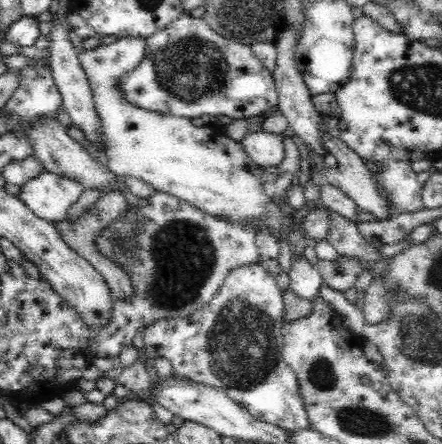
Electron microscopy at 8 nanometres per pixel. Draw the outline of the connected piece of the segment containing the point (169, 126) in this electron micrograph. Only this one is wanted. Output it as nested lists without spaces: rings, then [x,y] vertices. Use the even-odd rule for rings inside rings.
[[[143,36],[121,37],[108,46],[100,45],[96,50],[84,50],[78,55],[81,67],[85,70],[90,91],[92,91],[94,109],[100,121],[100,128],[96,130],[96,135],[98,135],[98,141],[102,141],[101,154],[109,172],[116,177],[128,176],[142,180],[153,186],[157,192],[176,196],[176,199],[200,209],[206,215],[230,219],[232,223],[246,221],[255,232],[258,228],[267,227],[271,232],[276,232],[280,238],[280,230],[288,232],[288,228],[292,228],[290,218],[286,218],[278,208],[274,208],[272,198],[264,194],[260,186],[262,167],[248,156],[242,143],[224,134],[214,134],[208,138],[206,134],[202,134],[204,142],[200,144],[200,126],[194,125],[190,118],[143,110],[123,98],[119,80],[136,68],[145,57],[146,39]]]

